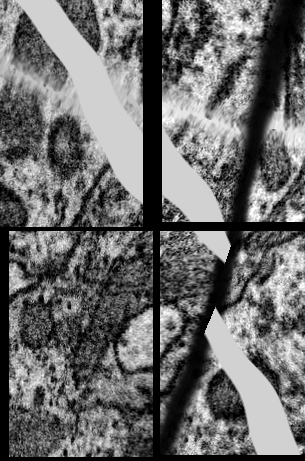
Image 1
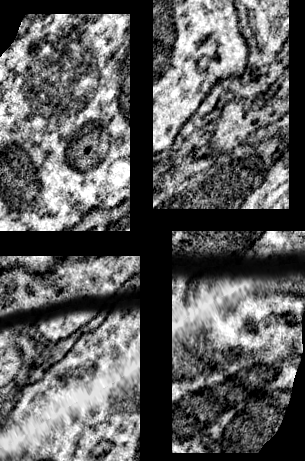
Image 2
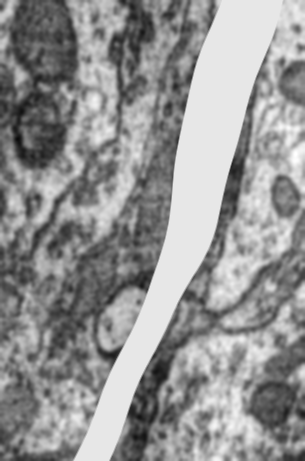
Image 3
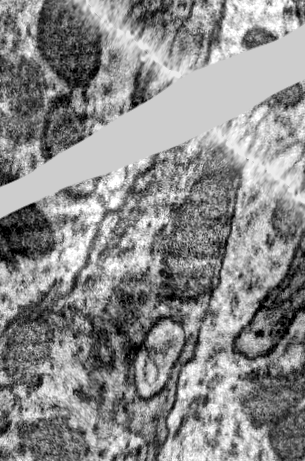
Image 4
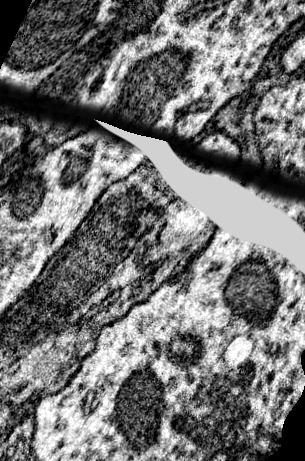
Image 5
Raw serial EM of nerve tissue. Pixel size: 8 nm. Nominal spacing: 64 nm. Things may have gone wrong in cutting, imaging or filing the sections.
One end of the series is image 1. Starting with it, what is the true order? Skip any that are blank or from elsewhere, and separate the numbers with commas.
1, 3, 4, 2, 5

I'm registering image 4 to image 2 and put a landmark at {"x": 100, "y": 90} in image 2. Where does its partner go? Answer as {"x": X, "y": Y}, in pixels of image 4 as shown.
{"x": 42, "y": 81}

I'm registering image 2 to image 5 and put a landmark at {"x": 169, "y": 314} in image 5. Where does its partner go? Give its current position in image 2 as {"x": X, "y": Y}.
{"x": 98, "y": 188}

